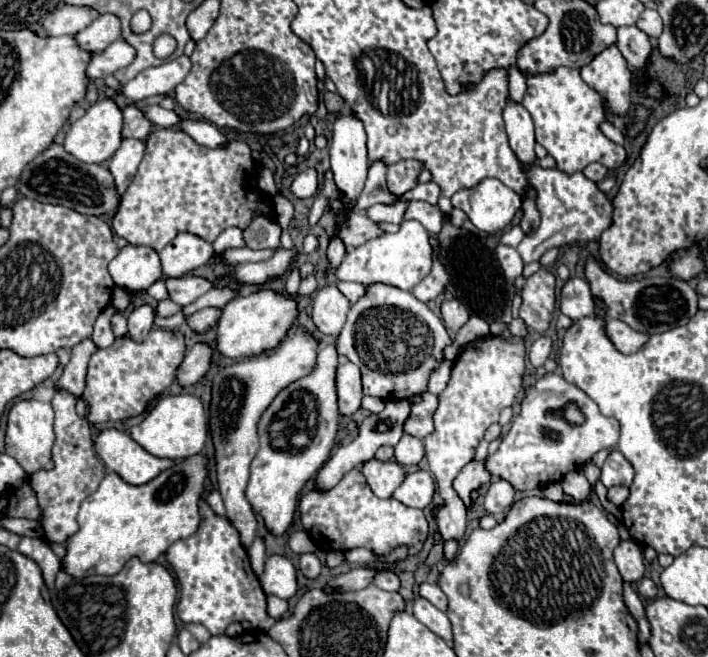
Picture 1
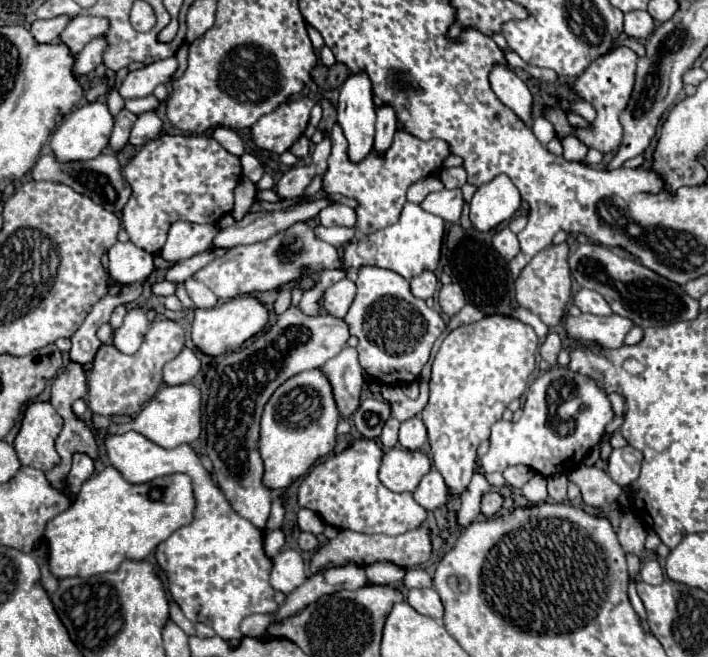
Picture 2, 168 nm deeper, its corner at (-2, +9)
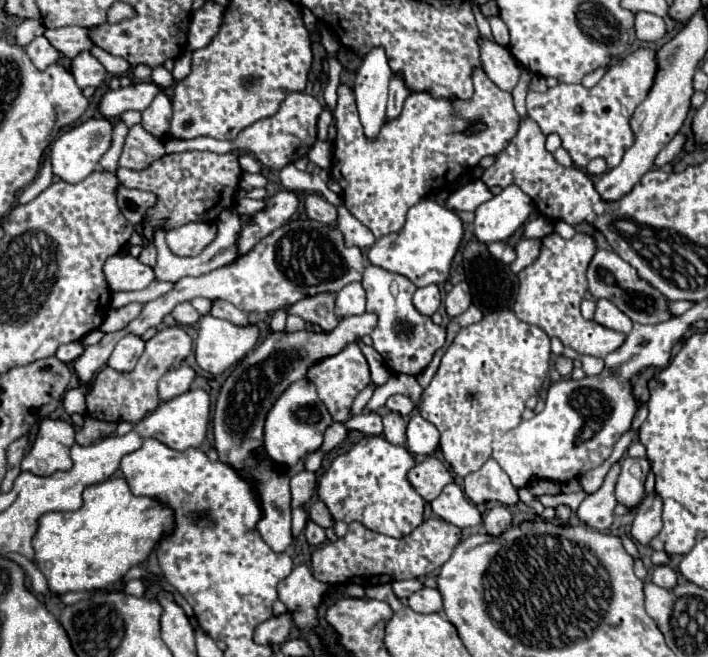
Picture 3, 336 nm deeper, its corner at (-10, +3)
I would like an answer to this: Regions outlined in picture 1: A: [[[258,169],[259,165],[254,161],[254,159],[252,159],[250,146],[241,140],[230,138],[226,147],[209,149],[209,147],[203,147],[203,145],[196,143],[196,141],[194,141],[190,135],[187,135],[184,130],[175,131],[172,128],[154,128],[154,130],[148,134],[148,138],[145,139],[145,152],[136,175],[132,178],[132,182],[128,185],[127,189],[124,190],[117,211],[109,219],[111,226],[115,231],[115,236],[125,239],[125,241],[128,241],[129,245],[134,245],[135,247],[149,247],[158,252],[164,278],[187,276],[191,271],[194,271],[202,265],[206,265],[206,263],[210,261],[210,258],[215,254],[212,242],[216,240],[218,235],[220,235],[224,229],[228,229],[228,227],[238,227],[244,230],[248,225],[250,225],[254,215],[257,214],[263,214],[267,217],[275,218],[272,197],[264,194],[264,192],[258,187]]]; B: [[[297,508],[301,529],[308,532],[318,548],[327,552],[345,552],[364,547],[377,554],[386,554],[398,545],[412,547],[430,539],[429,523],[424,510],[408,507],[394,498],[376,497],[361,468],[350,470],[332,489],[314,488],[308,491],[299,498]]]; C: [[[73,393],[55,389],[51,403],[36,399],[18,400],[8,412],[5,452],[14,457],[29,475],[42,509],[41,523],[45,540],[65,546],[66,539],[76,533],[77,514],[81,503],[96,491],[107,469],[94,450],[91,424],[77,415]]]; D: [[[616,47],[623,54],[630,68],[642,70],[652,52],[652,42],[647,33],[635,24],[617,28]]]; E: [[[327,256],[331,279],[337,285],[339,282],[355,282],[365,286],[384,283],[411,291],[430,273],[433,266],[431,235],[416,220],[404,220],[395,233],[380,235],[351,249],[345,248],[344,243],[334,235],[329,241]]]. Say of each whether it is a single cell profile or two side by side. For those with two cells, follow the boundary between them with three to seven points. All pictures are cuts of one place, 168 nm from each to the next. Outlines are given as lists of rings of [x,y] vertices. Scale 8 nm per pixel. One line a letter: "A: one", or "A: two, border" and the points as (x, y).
A: two, border (211, 243), (191, 232), (183, 231), (179, 232), (158, 253)
B: one
C: two, border (51, 403), (54, 442), (50, 456), (53, 465), (29, 475)
D: one
E: two, border (348, 249), (337, 267), (331, 271)

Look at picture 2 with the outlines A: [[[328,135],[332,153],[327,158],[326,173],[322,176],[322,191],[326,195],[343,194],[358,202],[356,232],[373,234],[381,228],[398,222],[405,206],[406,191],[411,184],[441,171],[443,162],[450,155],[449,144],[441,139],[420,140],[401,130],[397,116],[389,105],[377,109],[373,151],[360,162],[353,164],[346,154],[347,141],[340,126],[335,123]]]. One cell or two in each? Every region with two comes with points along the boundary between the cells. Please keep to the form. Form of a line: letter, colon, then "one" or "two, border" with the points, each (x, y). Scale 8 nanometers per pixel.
A: two, border (398, 126), (383, 156), (379, 156), (372, 151)

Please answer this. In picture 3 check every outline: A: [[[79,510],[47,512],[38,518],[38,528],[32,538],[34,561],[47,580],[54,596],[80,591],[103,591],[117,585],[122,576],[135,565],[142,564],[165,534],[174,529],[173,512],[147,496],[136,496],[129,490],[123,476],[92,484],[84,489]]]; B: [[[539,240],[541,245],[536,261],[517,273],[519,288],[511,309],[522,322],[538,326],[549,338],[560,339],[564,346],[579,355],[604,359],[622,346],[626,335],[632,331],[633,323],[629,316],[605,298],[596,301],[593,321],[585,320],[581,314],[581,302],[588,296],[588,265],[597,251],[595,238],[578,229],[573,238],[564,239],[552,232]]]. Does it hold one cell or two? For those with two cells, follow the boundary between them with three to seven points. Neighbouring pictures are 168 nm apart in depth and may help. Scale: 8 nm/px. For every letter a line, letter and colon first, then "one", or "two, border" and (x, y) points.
A: one
B: two, border (593, 321), (611, 330), (621, 331), (625, 335)

